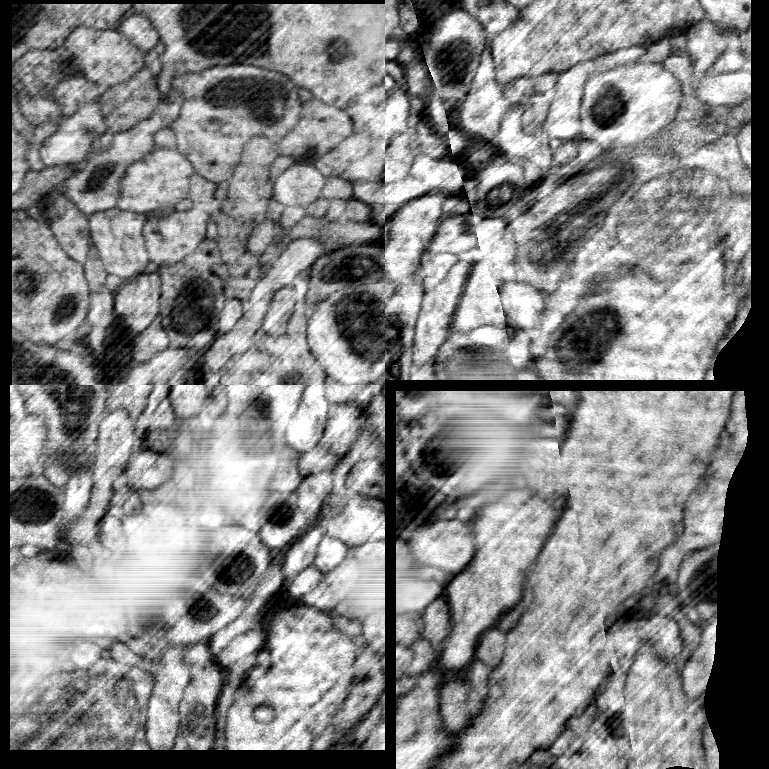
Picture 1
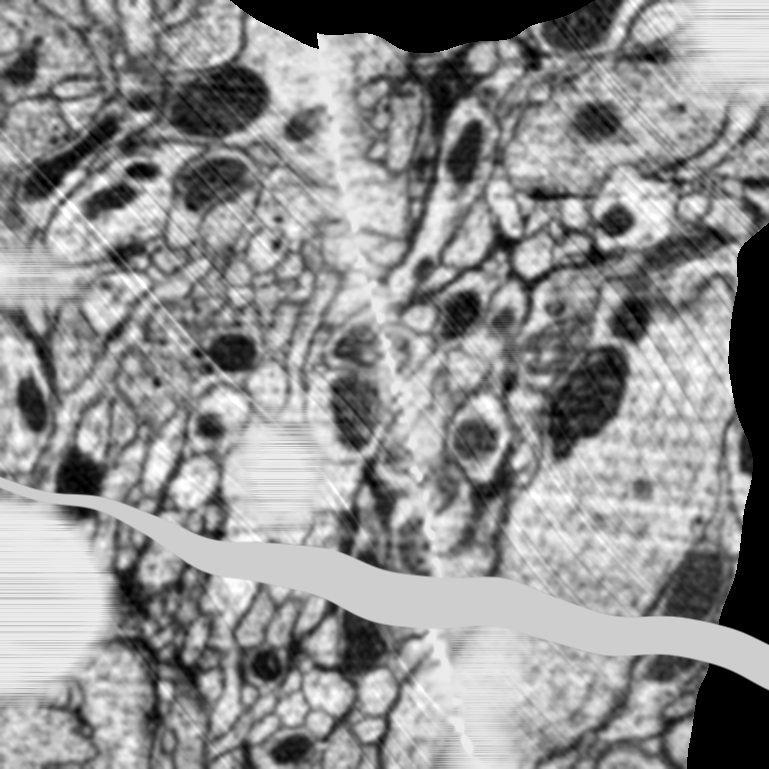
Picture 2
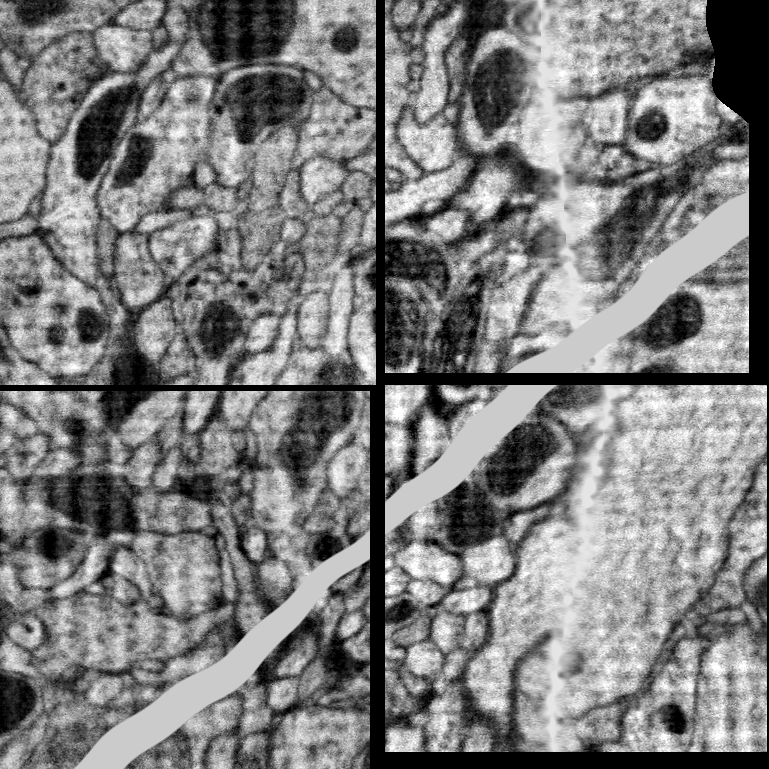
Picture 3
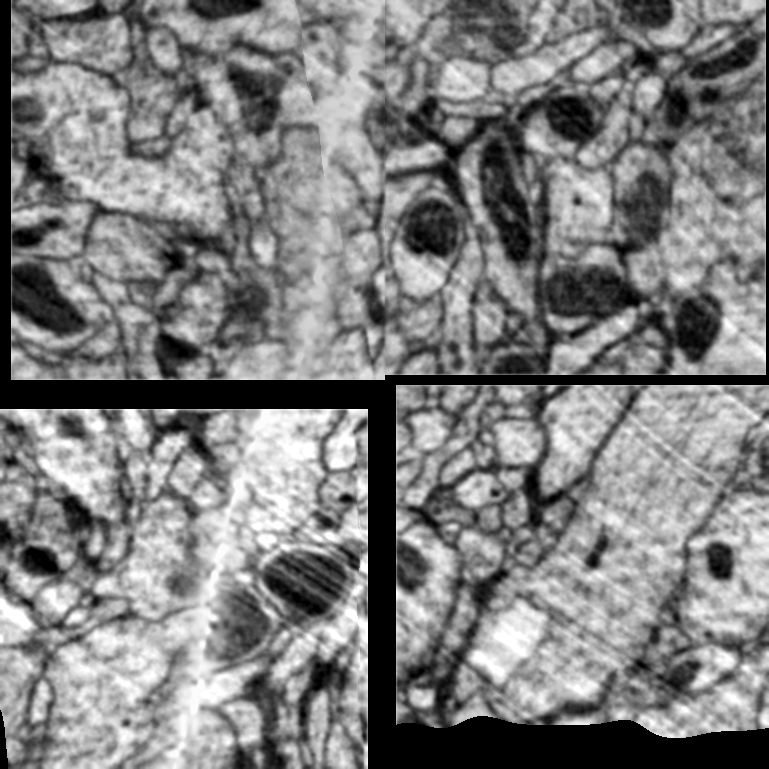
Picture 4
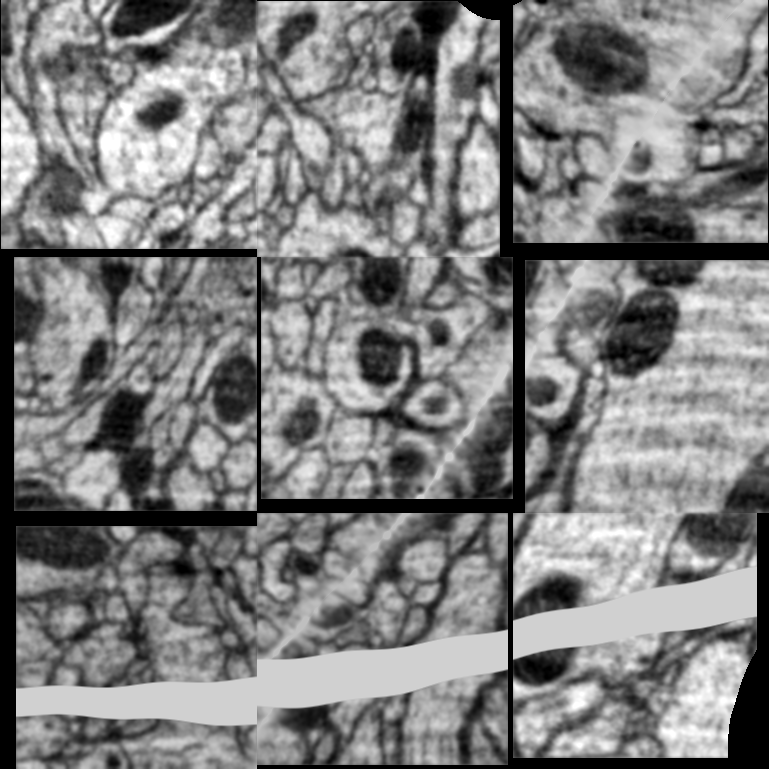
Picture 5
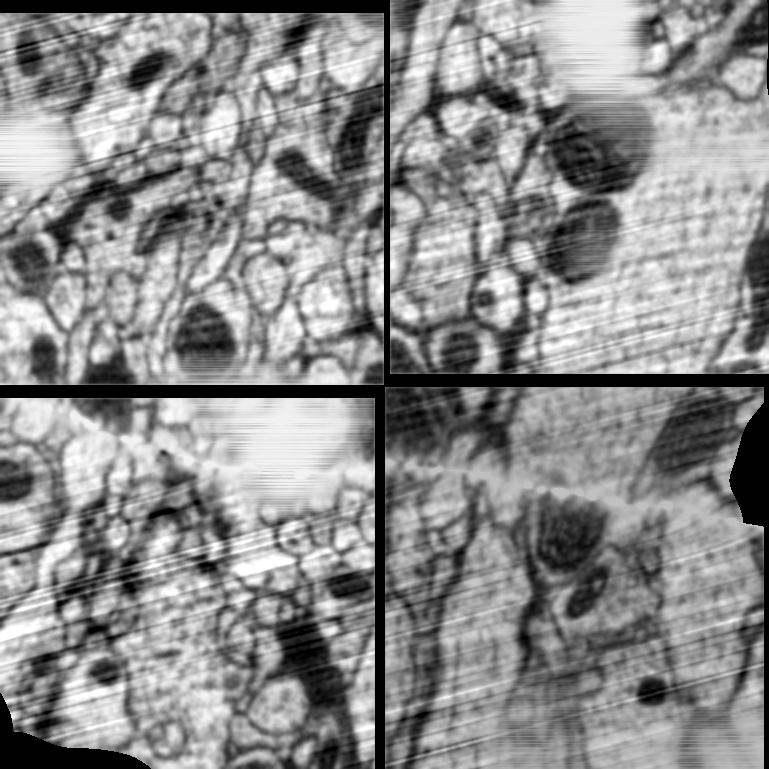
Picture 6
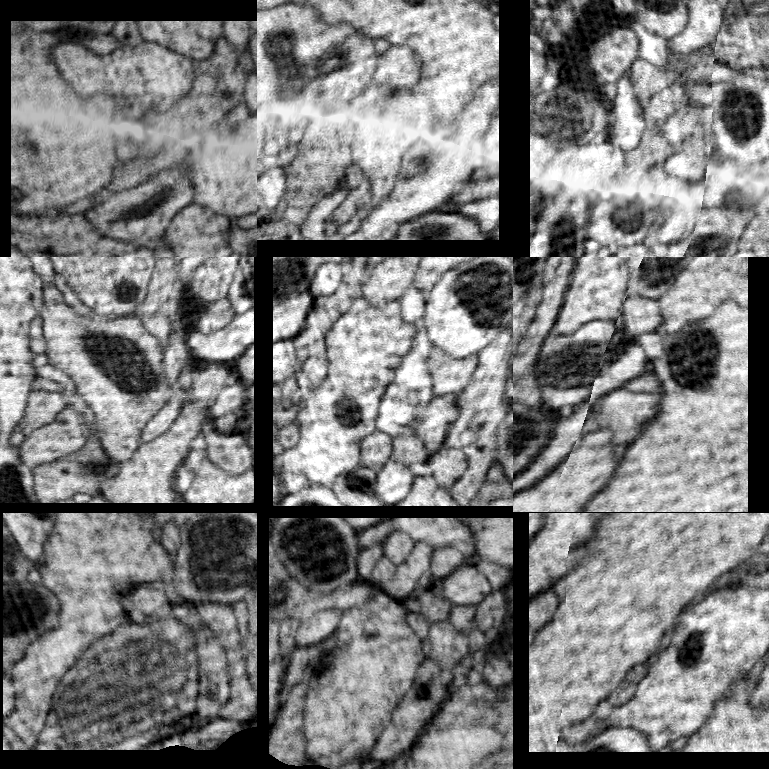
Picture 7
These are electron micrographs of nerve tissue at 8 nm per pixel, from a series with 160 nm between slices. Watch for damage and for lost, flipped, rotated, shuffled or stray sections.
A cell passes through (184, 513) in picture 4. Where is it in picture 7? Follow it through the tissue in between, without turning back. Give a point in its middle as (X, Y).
(145, 485)

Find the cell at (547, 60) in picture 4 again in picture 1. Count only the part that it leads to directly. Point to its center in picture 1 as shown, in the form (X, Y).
(427, 177)

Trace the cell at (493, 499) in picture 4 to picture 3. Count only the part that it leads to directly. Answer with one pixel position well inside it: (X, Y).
(466, 602)

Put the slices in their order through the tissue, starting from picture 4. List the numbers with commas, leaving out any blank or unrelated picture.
4, 7, 1, 3, 2, 5, 6

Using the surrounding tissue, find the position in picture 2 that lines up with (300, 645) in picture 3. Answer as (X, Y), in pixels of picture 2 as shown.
(212, 749)

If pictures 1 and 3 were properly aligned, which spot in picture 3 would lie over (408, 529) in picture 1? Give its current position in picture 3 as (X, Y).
(461, 546)

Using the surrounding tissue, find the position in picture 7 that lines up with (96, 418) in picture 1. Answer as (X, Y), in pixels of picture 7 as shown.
(165, 392)

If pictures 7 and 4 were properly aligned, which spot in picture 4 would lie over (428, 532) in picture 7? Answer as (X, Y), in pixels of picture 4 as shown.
(439, 446)

